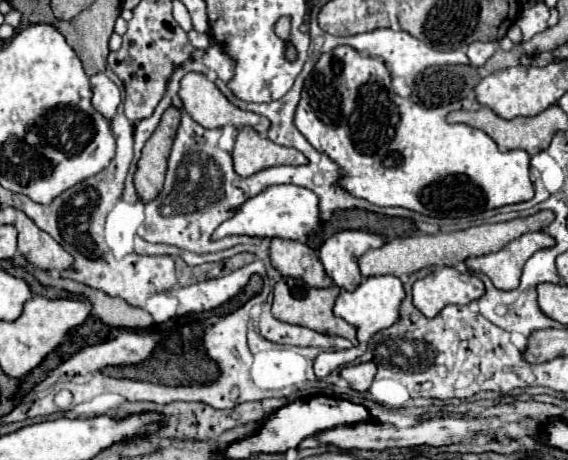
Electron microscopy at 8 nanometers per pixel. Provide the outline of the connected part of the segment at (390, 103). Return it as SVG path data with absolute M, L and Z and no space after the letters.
M336 46L318 58L310 78L304 82L294 112L294 126L320 154L338 164L338 186L376 206L400 206L424 216L460 218L530 200L534 196L528 176L530 156L524 150L500 152L496 142L482 130L466 124L448 124L446 114L450 110L454 110L452 104L424 108L410 98L398 96L390 88L390 72L382 60L360 56L350 46Z

